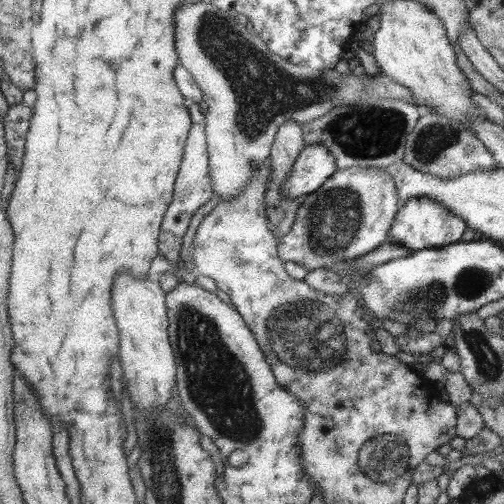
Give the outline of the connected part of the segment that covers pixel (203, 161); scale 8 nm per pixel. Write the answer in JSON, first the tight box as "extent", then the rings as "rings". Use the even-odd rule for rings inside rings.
{"extent":[159,103,212,265],"rings":[[[197,103],[187,105],[190,116],[190,128],[183,147],[182,159],[179,165],[179,172],[173,184],[173,196],[166,208],[161,224],[159,226],[159,252],[167,262],[175,265],[179,257],[181,248],[181,238],[187,230],[189,220],[199,206],[203,206],[212,197],[211,178],[209,178],[209,156],[207,154],[207,144],[204,136],[204,114]]]}

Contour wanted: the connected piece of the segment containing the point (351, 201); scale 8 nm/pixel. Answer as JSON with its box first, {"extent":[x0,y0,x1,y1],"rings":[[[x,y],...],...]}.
{"extent":[277,167,400,271],"rings":[[[383,167],[335,171],[316,192],[301,199],[293,225],[277,240],[278,257],[308,271],[332,269],[337,259],[363,257],[387,240],[400,204],[392,175]]]}

